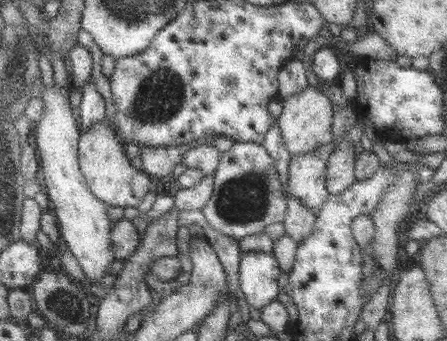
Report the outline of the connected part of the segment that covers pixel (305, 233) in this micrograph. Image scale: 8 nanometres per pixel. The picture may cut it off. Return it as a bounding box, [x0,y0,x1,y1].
[284,195,317,244]

